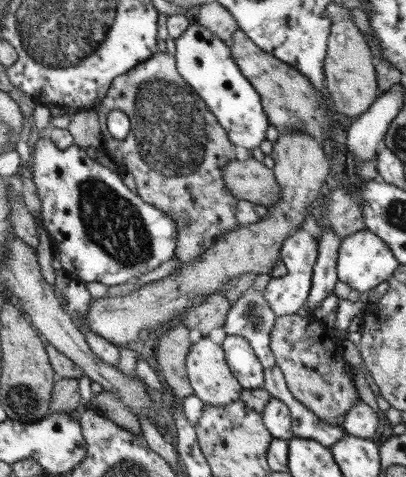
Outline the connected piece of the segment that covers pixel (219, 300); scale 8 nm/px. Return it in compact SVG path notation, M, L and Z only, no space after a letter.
M224 293L212 294L204 302L189 307L182 323L190 329L197 329L201 336L208 336L212 329L224 327L231 307Z

